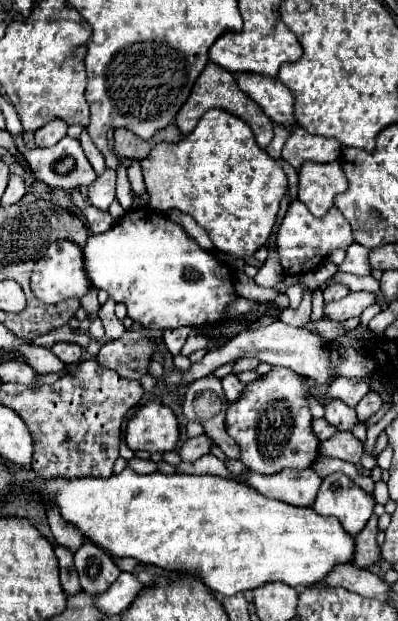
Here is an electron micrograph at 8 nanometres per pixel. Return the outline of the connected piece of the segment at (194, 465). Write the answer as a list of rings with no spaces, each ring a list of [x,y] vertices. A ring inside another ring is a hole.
[[[207,454],[195,462],[181,462],[177,466],[177,472],[181,472],[181,474],[215,474],[221,478],[235,478],[235,474],[229,472],[227,466],[213,454]]]

